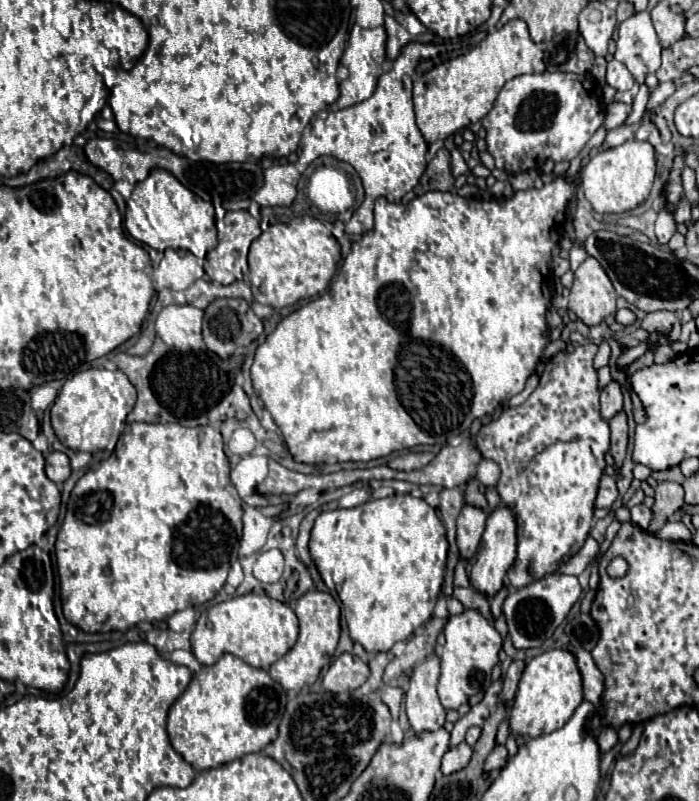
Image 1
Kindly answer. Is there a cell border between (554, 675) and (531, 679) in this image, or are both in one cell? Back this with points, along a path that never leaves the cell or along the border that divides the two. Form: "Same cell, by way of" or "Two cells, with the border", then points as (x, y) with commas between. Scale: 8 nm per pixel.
Same cell, by way of (542, 680)

